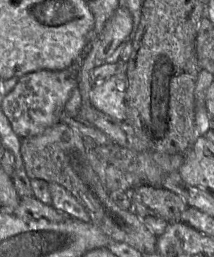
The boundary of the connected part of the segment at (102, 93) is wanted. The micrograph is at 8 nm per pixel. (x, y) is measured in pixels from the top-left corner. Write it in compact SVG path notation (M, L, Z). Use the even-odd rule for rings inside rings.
M126 71L94 84L90 93L92 105L118 121L126 120L125 95L127 86Z

